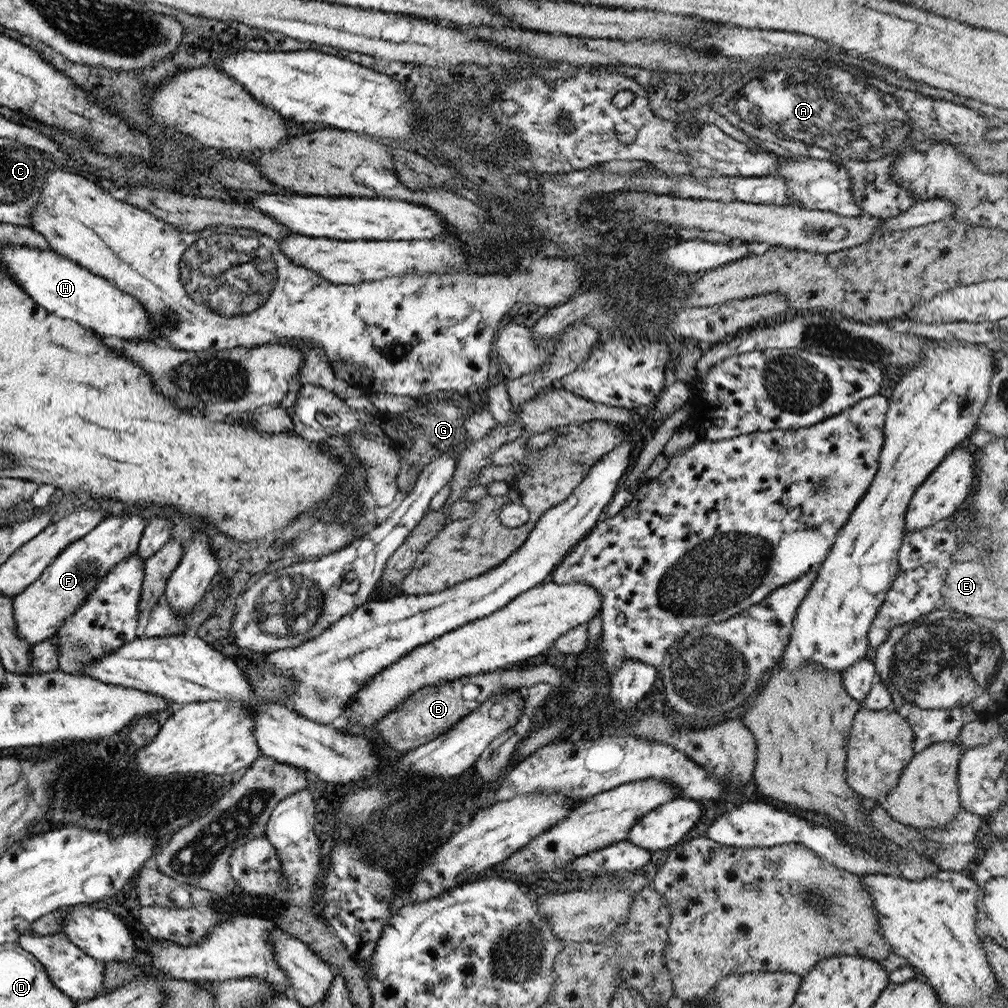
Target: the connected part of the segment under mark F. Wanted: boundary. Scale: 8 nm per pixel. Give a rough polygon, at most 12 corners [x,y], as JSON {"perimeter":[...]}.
{"perimeter":[[106,516],[12,597],[18,635],[48,639],[147,521]]}

